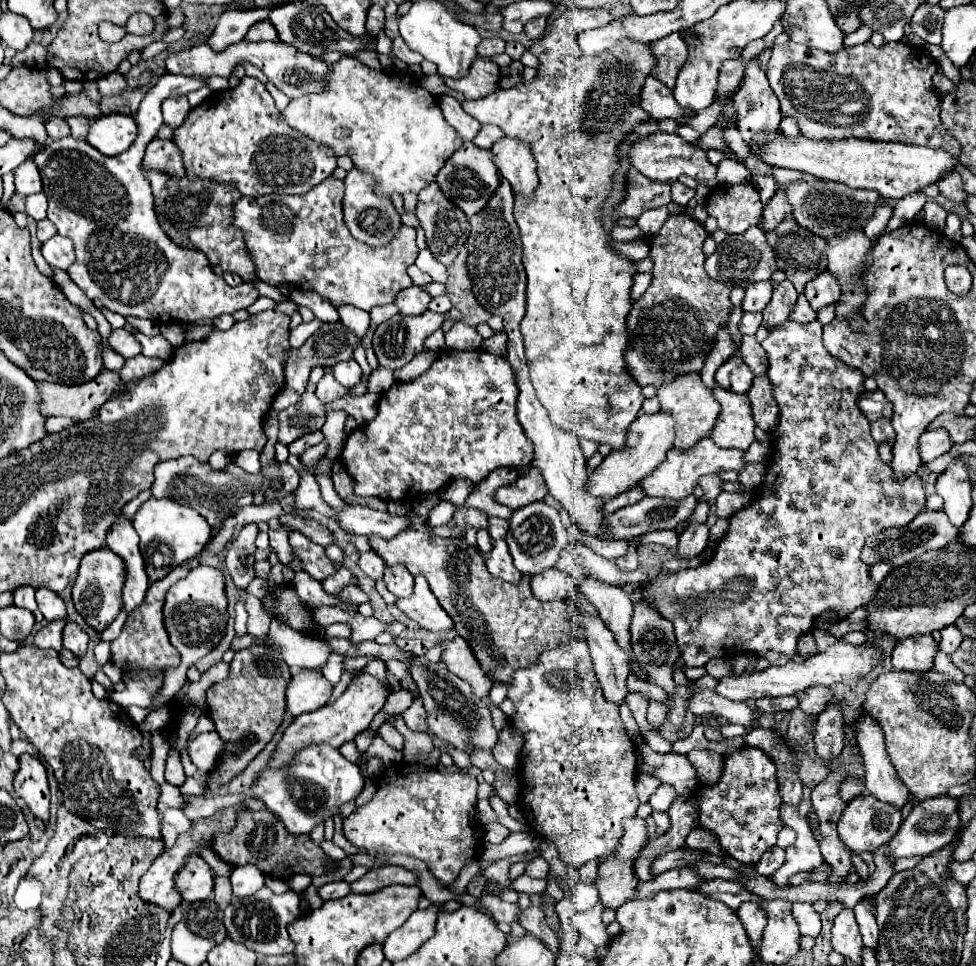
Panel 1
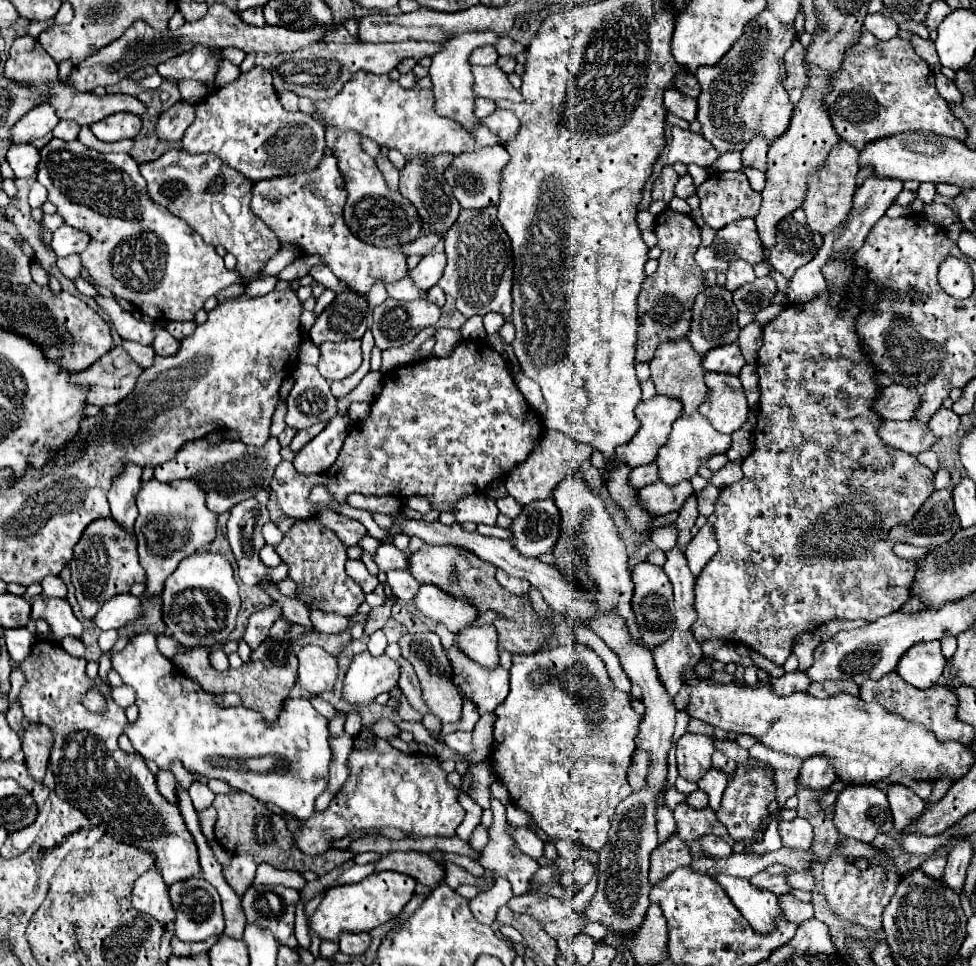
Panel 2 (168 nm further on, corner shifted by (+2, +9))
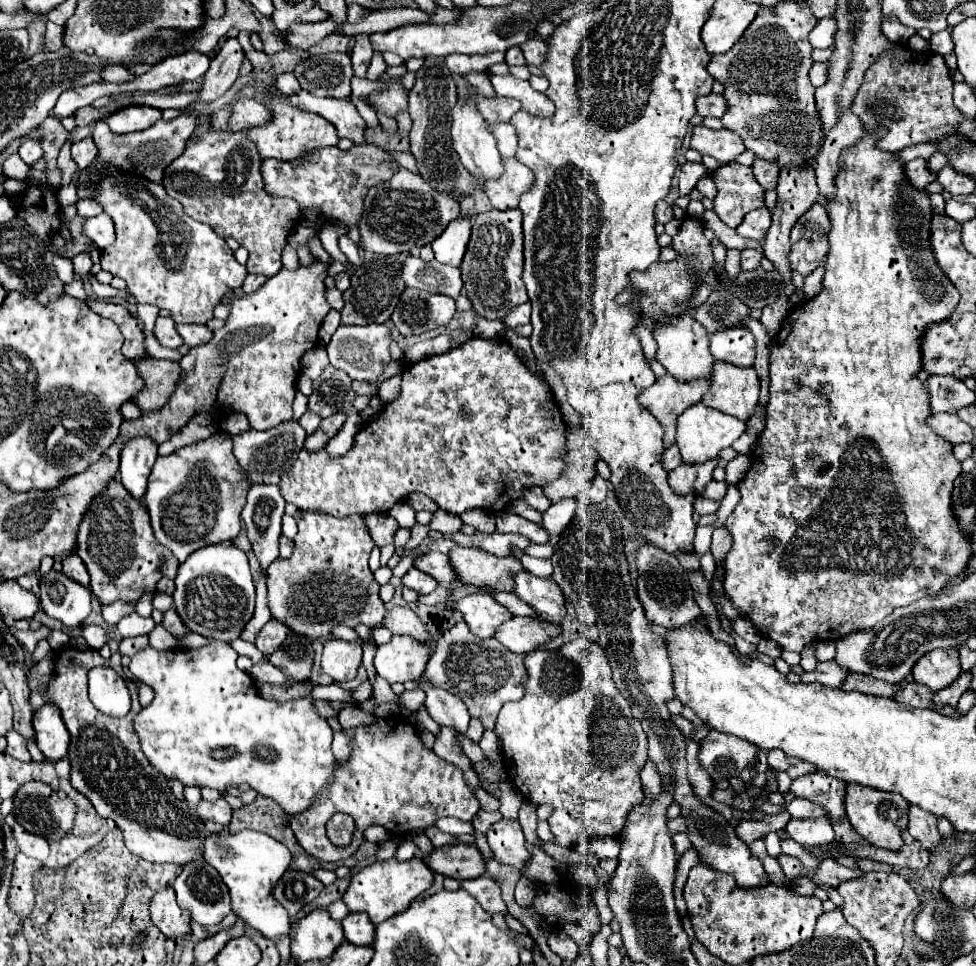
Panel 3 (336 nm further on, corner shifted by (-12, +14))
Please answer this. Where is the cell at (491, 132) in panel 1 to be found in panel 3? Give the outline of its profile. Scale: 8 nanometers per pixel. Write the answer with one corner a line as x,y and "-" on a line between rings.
471,72
466,75
466,80
476,88
479,94
485,97
496,97
496,92
487,76
485,72

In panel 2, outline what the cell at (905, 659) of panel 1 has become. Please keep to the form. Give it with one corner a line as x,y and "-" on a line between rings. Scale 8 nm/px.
920,642
904,658
896,672
916,688
930,688
938,682
944,668
944,656
940,652
940,642

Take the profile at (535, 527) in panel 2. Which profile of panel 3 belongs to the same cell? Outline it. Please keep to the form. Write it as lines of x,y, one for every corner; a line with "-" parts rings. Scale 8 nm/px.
562,499
558,503
552,503
548,511
544,511
544,521
542,527
552,535
560,535
562,529
570,523
570,519
576,513
576,499

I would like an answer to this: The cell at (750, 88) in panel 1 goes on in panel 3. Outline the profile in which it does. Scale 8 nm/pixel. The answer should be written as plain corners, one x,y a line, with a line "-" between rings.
756,159
754,165
752,165
752,173
754,173
756,181
762,185
764,191
776,189
778,171
780,171
780,167
776,163
768,163
768,161
762,161
762,159

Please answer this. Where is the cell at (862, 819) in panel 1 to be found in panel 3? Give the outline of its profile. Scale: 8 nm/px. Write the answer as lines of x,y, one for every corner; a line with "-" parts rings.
846,785
844,795
844,807
846,817
850,819
856,833
870,845
888,849
888,851
900,851
902,831
908,825
908,801
898,793
882,793
878,789
866,789
866,785

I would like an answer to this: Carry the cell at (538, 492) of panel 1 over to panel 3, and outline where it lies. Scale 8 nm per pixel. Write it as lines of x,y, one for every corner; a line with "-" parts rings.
570,427
566,439
568,439
566,441
566,447
568,447
566,471
556,481
546,483
542,487
544,495
552,503
566,499
566,497
582,495
590,487
590,483
596,475
598,453
594,449
590,449
590,445
586,441
586,429

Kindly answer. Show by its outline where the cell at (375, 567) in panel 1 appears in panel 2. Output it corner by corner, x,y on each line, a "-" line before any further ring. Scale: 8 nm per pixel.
380,544
374,554
374,562
382,572
388,572
392,568
406,568
406,554
400,552
394,544

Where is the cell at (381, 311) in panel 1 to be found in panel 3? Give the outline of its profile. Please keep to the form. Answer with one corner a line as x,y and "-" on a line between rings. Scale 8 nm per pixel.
410,255
404,263
402,279
406,281
408,287
448,295
452,299
456,299
462,293
460,269
454,265
442,265
436,259
426,263
420,257

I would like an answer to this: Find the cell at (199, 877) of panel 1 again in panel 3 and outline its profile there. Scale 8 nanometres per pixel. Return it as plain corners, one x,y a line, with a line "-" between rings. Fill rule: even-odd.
62,649
60,653
56,653
54,657
54,675
52,675
52,681
50,681
50,687
48,687
48,701
58,705
60,711
62,711
62,717
64,717
64,723
66,723
66,729
70,731
70,763
72,763
72,773
70,773
70,781
72,781
72,787
78,789
82,795
86,795
92,805
96,807
96,813
100,817
110,817
116,821
118,829
122,831
124,835
124,843
126,847
150,861
150,863
176,863
176,865
186,865
188,861
192,861
194,857
202,855
202,843
206,839
206,833
204,833
204,825
202,821
198,819
196,811
186,803
186,801
178,801
174,797
174,793
170,791
168,787
168,781
166,777
162,777
162,773
158,773
150,761
144,757
142,749
140,749
140,743
138,743
138,737
136,737
136,731
134,731
134,715
142,709
140,701
138,701
138,685
128,679
122,671
122,665
120,665
120,655
112,655
110,659
102,659
98,651
94,649
88,649
88,651
78,651
78,649
-
96,665
108,665
112,667
128,685
130,689
130,695
132,695
132,709
126,717
108,717
108,715
102,715
100,711
96,711
96,707
92,705
92,701
88,699
88,681
86,681
86,673
90,667
96,667

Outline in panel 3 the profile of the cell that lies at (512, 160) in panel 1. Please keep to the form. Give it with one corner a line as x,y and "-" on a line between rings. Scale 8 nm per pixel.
478,95
478,109
488,123
498,123
498,121
510,121
510,117
520,109
520,103
510,97

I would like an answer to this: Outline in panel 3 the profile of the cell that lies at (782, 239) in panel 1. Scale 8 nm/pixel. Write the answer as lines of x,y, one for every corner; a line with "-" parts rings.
814,203
792,229
790,261
794,271
810,275
818,265
822,265
828,253
828,233
828,213
820,203

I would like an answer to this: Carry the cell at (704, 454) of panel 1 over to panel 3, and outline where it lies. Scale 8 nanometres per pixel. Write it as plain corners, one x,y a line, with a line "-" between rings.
702,403
690,405
676,421
676,445
684,463
704,463
708,459
718,457
720,449
730,447
742,433
746,425
722,411
714,411

